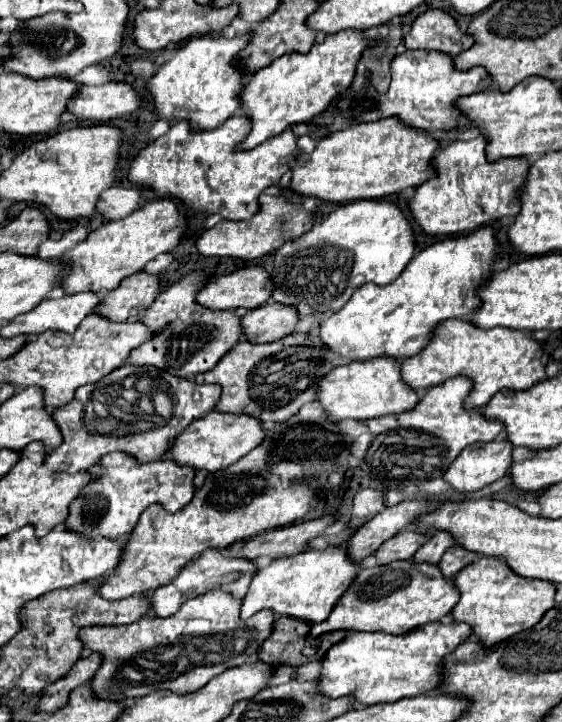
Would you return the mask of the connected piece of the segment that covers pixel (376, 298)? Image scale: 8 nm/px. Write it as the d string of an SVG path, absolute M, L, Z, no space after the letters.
M479 228L473 234L457 236L457 238L441 238L435 244L427 246L423 252L419 252L407 268L401 272L397 280L393 280L389 286L373 286L365 284L359 290L355 290L353 298L341 308L337 314L331 314L327 320L319 326L319 338L323 346L327 346L331 352L339 354L341 358L349 362L363 362L379 356L389 356L395 360L411 358L413 354L421 352L425 348L425 342L431 338L433 328L449 318L461 318L473 314L473 310L479 306L477 288L485 282L487 274L491 274L491 264L497 260L497 242L491 228Z

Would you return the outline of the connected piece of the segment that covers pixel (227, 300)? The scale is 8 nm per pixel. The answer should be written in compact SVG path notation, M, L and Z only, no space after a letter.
M247 266L225 274L221 278L211 278L197 294L197 304L209 310L235 310L235 308L259 308L269 300L269 274L261 266Z

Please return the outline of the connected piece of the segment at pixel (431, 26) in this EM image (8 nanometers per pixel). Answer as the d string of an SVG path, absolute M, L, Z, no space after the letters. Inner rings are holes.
M427 10L413 22L403 42L407 50L435 50L455 58L473 44L473 38L461 32L457 22L443 10Z

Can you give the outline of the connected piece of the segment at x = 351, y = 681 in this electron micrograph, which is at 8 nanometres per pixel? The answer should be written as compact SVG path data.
M431 622L409 634L393 636L385 632L347 632L347 638L331 646L321 660L317 692L327 698L353 696L355 704L373 706L379 702L397 702L399 698L427 694L437 688L441 678L441 660L469 638L469 626L449 622Z

